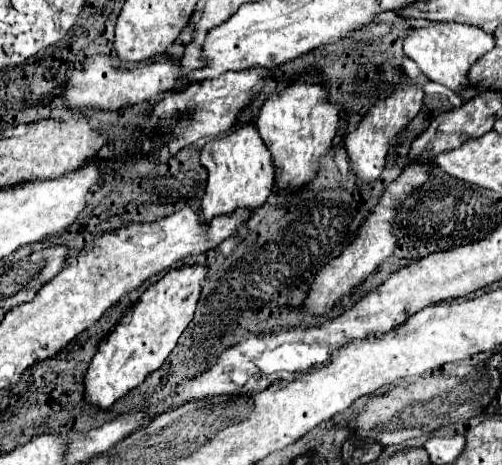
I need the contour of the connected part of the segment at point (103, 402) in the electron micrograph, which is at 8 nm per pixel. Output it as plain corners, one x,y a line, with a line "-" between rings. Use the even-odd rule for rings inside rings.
180,267
168,271
160,281
152,283
132,307
132,315
128,323
118,323
114,331
100,341
98,353
90,361
90,367
84,377
84,401
108,411
118,399
126,397
132,389
136,389
144,379
162,367
166,357
176,347
178,337
188,327
194,317
194,309
200,297
202,281
206,275
206,267

